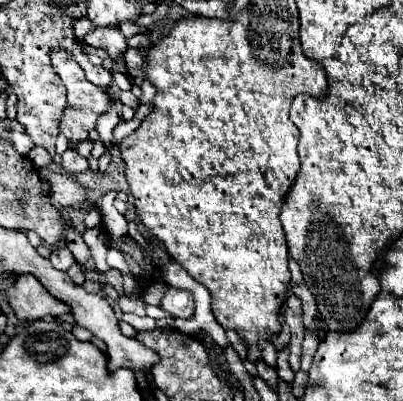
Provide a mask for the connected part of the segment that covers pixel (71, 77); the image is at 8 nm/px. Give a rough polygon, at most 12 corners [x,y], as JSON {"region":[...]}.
{"region":[[70,51],[50,53],[68,91],[60,133],[88,139],[110,97],[86,79]]}

